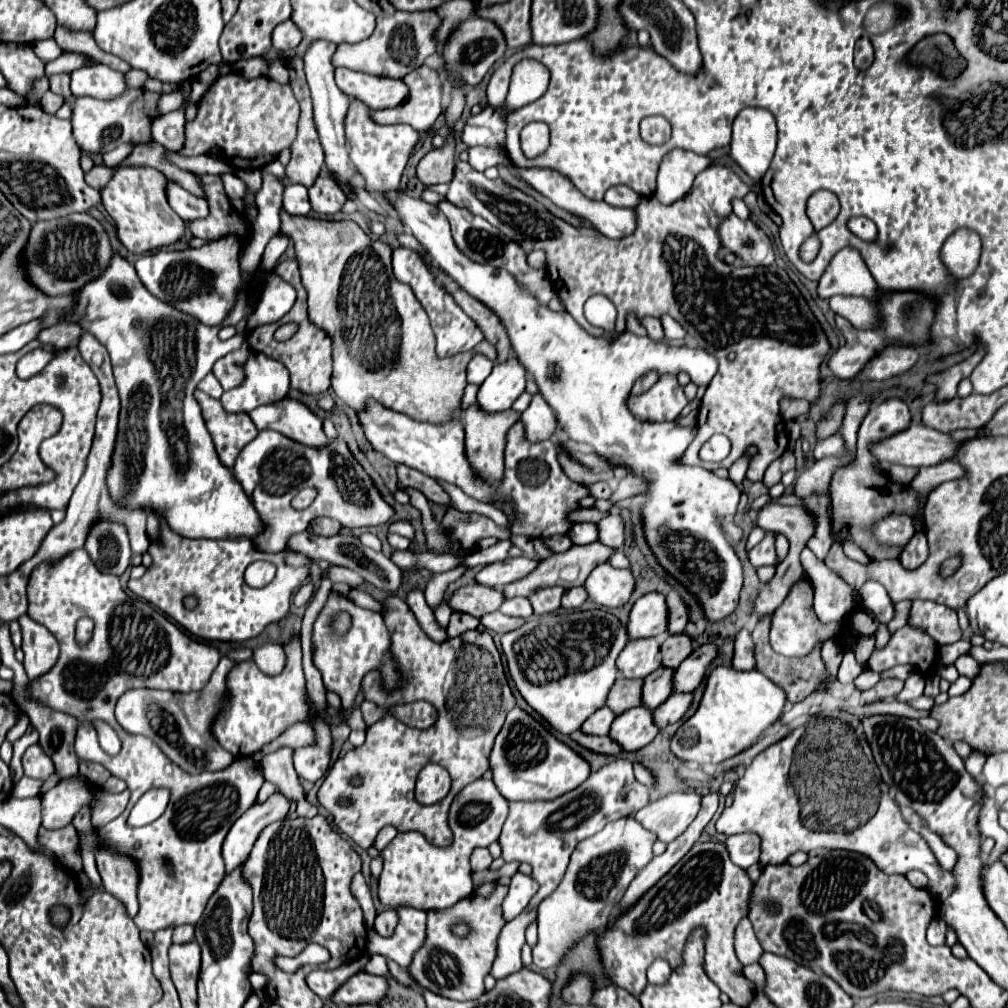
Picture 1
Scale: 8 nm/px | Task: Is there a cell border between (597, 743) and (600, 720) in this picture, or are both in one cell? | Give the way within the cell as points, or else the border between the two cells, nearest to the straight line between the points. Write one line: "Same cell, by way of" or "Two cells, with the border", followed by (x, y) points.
Two cells, with the border (581, 729), (581, 731), (584, 731), (586, 732), (586, 734), (589, 735), (609, 735)

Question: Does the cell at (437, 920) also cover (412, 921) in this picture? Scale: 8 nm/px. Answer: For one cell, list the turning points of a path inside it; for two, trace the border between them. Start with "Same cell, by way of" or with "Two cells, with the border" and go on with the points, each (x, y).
Two cells, with the border (388, 960), (393, 960), (396, 964), (400, 965), (400, 968), (409, 969), (409, 965), (412, 965), (414, 954), (425, 942), (427, 913)

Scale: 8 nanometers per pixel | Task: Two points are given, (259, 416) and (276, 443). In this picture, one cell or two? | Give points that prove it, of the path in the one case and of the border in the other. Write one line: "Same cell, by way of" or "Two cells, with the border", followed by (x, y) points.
Two cells, with the border (259, 431), (275, 430), (284, 434), (284, 436), (288, 436), (289, 439), (309, 447), (323, 448), (329, 444)

